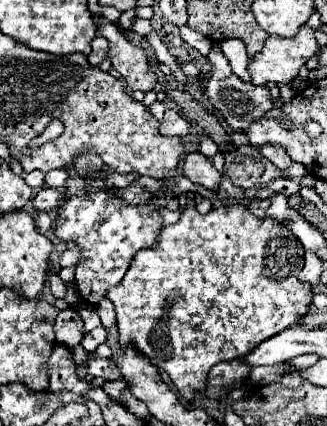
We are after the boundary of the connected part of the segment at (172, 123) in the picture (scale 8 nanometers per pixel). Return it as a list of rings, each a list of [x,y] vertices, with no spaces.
[[[166,110],[166,112],[164,112],[164,118],[160,120],[158,132],[160,132],[162,136],[180,136],[180,138],[192,134],[190,124],[188,124],[176,110]]]

